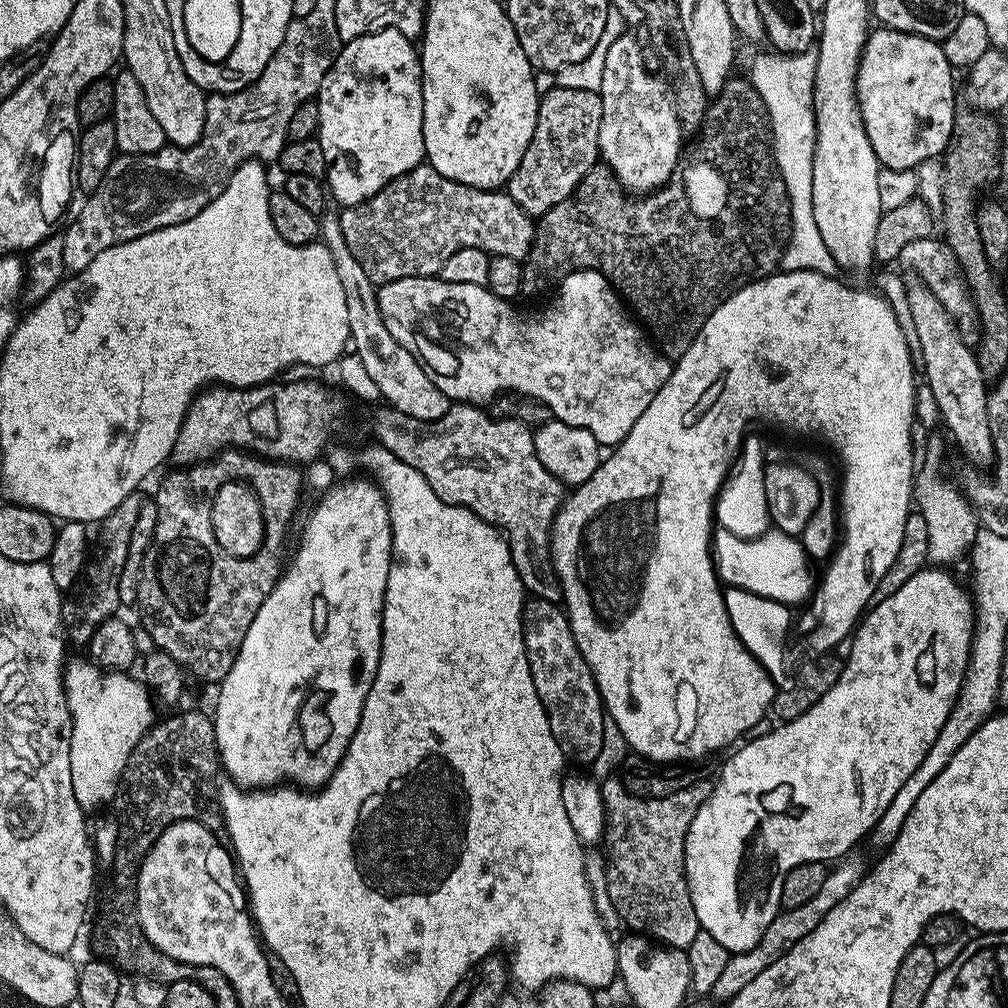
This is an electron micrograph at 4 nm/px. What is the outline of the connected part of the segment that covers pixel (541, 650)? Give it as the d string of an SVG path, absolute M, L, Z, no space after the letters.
M535 598L529 599L524 606L524 641L526 642L526 658L530 662L530 678L534 682L534 690L538 690L538 698L546 710L548 731L554 734L562 754L571 763L573 760L576 764L591 766L598 758L598 754L601 753L603 722L606 713L594 674L582 654L582 650L578 650L578 642L574 642L574 630L568 621L568 613L560 604Z

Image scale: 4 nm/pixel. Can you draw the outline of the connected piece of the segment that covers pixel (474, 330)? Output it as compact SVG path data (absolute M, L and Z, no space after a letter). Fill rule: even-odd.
M587 267L580 272L572 272L566 279L559 281L557 288L560 289L557 290L552 305L545 310L544 316L540 312L523 312L522 309L515 308L517 305L513 301L498 298L483 284L446 282L441 280L439 275L398 278L389 284L379 285L376 289L376 301L386 330L390 330L390 334L394 334L394 338L402 347L410 350L410 354L423 366L428 377L434 382L434 386L438 386L438 390L442 390L442 394L448 397L449 401L484 406L504 393L529 396L535 400L541 400L546 406L550 406L555 419L566 422L570 426L590 430L590 434L594 434L594 438L600 444L621 444L626 438L626 434L630 434L634 422L638 422L638 418L642 418L642 414L646 414L646 406L650 406L650 402L654 402L654 394L658 390L662 390L662 386L670 378L674 367L673 361L669 360L659 347L649 339L645 329L637 323L633 313L626 307L625 301L618 295L614 285L595 268Z

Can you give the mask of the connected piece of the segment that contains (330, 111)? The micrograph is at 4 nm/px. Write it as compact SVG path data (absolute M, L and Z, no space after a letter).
M387 28L371 32L365 36L359 36L353 40L347 41L341 47L336 60L332 64L332 69L326 74L322 82L316 100L318 106L318 118L320 126L318 139L325 152L325 162L327 164L326 188L334 199L340 203L340 206L349 204L361 204L364 200L369 200L378 190L382 190L391 180L397 180L400 176L405 176L410 170L414 170L418 165L425 163L424 139L422 138L422 70L420 69L420 53L417 45L406 34L402 34L397 28Z

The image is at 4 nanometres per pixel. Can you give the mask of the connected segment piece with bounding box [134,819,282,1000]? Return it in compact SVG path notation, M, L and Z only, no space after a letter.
M184 819L159 840L144 865L139 895L134 899L137 927L147 941L170 958L217 969L226 976L237 996L248 996L248 1000L252 996L282 996L273 984L272 964L258 939L235 859L207 826L204 822Z

